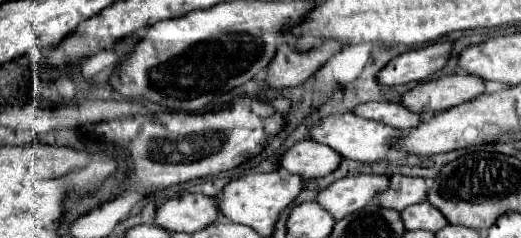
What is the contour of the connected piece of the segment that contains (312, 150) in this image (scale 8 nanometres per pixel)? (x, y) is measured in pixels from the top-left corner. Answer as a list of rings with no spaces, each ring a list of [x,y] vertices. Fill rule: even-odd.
[[[305,139],[293,145],[281,159],[281,167],[289,173],[297,173],[303,179],[319,179],[329,175],[341,165],[341,155],[327,145],[321,145],[313,139]]]

